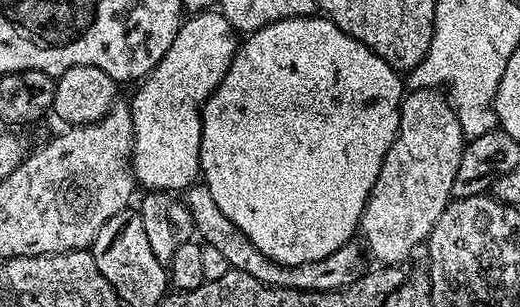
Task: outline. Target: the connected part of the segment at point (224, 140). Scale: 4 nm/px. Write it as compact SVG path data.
M326 16L309 18L286 18L271 22L265 28L253 31L242 39L235 52L235 58L229 64L229 72L221 80L221 84L203 103L203 135L201 136L201 156L199 169L201 178L213 192L213 200L249 240L265 256L286 266L293 264L309 264L317 260L325 260L325 256L337 252L346 242L352 241L359 230L359 221L363 215L365 204L369 200L369 192L373 192L373 184L377 184L377 172L381 172L381 164L385 164L385 156L399 135L399 109L405 97L400 71L394 70L381 56L377 56L363 42L349 36L337 24L333 24Z

